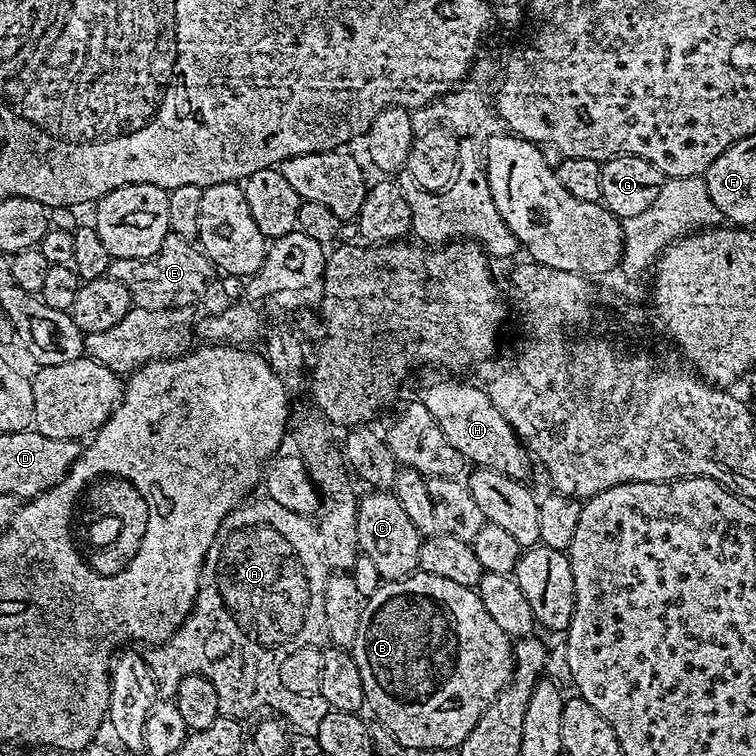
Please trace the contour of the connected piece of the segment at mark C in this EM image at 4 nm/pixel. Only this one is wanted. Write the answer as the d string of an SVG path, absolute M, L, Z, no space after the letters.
M368 490L365 493L365 496L359 497L356 505L359 551L368 556L370 562L374 562L381 581L403 580L417 571L421 534L391 491Z

